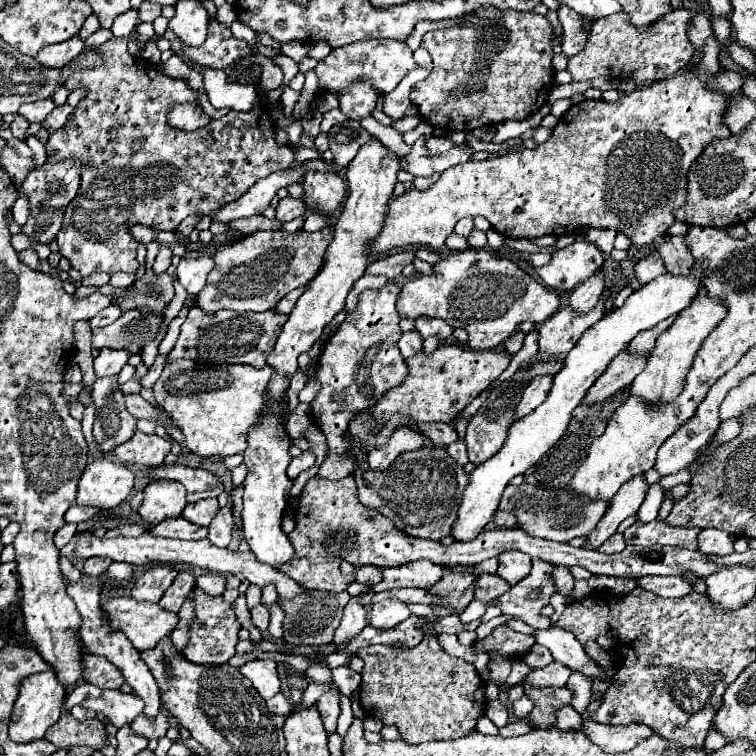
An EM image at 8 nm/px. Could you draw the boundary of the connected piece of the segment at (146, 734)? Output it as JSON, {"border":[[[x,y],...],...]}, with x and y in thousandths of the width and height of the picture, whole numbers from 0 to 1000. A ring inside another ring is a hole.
{"border":[[[210,942],[210,947],[202,952],[197,952],[187,944],[173,955],[176,971],[189,974],[189,976],[213,976],[213,974],[218,974],[221,963],[224,963],[224,955],[221,955],[221,947],[216,942]]]}

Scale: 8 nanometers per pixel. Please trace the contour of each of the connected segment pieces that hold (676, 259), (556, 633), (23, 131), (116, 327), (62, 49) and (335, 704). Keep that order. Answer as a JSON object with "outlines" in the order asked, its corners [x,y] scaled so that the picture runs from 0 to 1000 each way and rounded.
{"outlines":[[[[890,312],[890,317],[882,320],[872,320],[869,331],[885,360],[890,360],[893,365],[911,365],[917,352],[917,339],[911,339],[911,331],[906,328],[901,312]]],[[[731,825],[724,833],[708,833],[708,847],[710,852],[721,854],[729,860],[731,870],[742,878],[747,878],[755,886],[766,886],[771,889],[776,897],[787,899],[787,897],[798,897],[795,884],[774,865],[771,852],[761,844],[758,836],[739,831],[737,825]]],[[[22,151],[20,159],[15,161],[15,175],[17,175],[17,180],[33,185],[33,183],[36,183],[36,169],[38,169],[38,161],[33,161],[33,153]]],[[[168,410],[155,426],[139,434],[123,434],[123,460],[168,463],[171,468],[184,468],[194,452],[200,452],[216,434],[218,418],[213,413],[194,410]]],[[[99,48],[97,53],[89,53],[89,56],[81,56],[81,58],[70,58],[65,63],[57,63],[46,77],[49,77],[52,85],[57,85],[62,90],[83,90],[110,63],[112,63],[110,53]]],[[[435,915],[430,921],[425,921],[419,926],[419,934],[422,934],[422,942],[425,942],[425,952],[427,952],[427,960],[435,971],[443,968],[446,963],[446,952],[448,952],[448,944],[451,944],[451,934],[448,934],[448,921],[446,915]]]]}

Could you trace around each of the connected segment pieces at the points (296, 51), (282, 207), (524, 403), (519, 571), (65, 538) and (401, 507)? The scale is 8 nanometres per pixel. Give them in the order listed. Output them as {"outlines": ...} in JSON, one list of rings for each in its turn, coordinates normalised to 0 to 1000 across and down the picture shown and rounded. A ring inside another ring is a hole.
{"outlines":[[[[388,54],[372,58],[372,69],[393,83],[406,75],[409,61],[402,56]]],[[[380,259],[380,262],[369,265],[366,291],[369,294],[382,294],[382,291],[388,291],[393,286],[403,286],[403,280],[406,280],[406,270],[403,270],[401,262],[385,262],[385,259]]],[[[731,495],[708,497],[692,519],[692,526],[684,537],[684,553],[700,548],[705,540],[710,540],[716,532],[721,532],[721,524],[726,521],[729,511],[731,511]]],[[[673,728],[673,730],[663,730],[657,738],[660,738],[657,759],[668,765],[673,772],[684,772],[702,754],[702,738],[692,730]]],[[[86,693],[86,696],[81,696],[75,701],[75,706],[73,706],[73,722],[83,725],[99,709],[99,704],[102,704],[102,693]]],[[[581,590],[554,593],[530,601],[520,611],[515,624],[491,624],[488,619],[483,619],[480,606],[472,614],[467,632],[472,638],[472,659],[478,667],[483,667],[483,672],[501,675],[541,709],[575,717],[597,706],[612,648],[618,646],[618,627],[612,616],[604,614],[589,598],[589,593]]]]}

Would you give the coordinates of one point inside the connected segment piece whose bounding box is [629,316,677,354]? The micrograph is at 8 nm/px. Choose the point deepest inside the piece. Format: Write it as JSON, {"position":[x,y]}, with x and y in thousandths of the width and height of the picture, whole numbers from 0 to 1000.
{"position":[854,450]}

